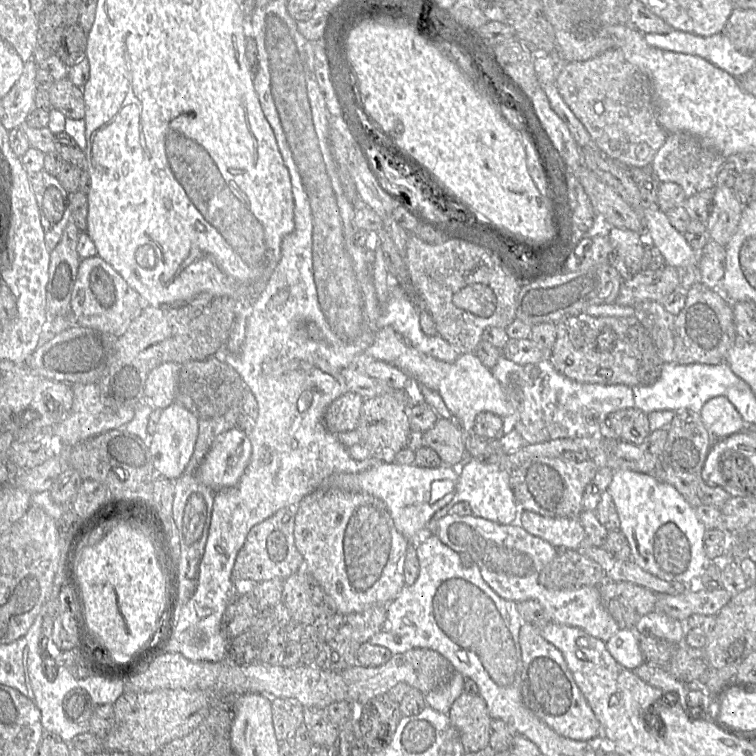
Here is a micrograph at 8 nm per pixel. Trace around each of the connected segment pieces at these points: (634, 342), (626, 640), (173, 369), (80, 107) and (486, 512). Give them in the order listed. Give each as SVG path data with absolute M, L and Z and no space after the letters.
M585 313L563 317L556 324L556 341L548 360L556 371L578 383L649 386L661 375L664 362L647 330L635 317L594 317Z
M620 629L607 642L612 657L628 670L634 670L644 663L639 647L639 636L634 629Z
M167 362L148 374L144 385L144 399L154 408L163 410L176 400L181 365Z
M68 77L54 81L48 92L51 108L59 110L66 118L85 117L83 88L75 86Z
M471 458L460 470L456 492L449 503L439 509L429 521L426 529L436 533L436 525L440 518L450 513L450 509L458 502L468 502L472 514L499 524L511 524L516 516L517 502L509 484L510 470L500 465L485 464Z

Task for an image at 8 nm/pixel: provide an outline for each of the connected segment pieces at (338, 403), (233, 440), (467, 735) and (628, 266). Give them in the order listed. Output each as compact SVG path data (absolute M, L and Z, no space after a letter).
M346 392L326 409L323 422L333 434L355 430L358 426L364 398L354 392Z
M236 426L216 438L196 477L214 491L235 486L250 462L251 453L249 437Z
M463 691L452 704L449 717L460 734L465 753L490 746L491 717L480 695Z
M610 227L608 235L612 247L608 263L619 272L623 281L629 280L641 271L645 230L644 233L638 233L628 229Z

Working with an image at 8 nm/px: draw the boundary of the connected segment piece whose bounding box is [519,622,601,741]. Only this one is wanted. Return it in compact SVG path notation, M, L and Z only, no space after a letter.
M524 622L519 630L519 643L523 662L521 697L525 706L563 737L586 741L601 735L600 722L577 686L561 651L541 636L539 625Z

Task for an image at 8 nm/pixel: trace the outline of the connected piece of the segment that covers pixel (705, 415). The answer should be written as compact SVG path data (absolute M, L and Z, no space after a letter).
M724 396L707 401L699 414L713 439L722 439L744 429L745 422L741 415Z

